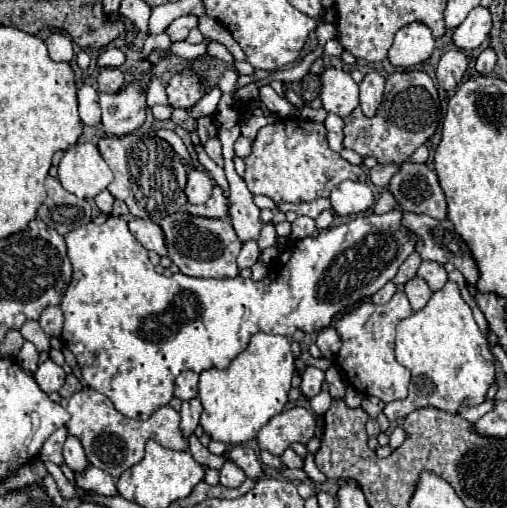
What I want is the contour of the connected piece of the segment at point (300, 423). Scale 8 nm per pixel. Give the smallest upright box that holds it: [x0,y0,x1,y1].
[258,408,316,456]

